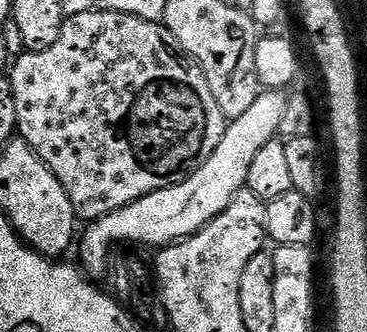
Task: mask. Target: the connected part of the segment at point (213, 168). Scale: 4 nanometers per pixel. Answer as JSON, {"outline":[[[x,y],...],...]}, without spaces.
{"outline":[[[265,89],[245,114],[231,119],[225,125],[222,140],[218,140],[218,148],[210,152],[207,160],[190,177],[183,178],[170,188],[142,196],[121,210],[110,212],[91,223],[85,229],[88,231],[85,234],[83,231],[78,238],[78,262],[84,273],[89,276],[103,275],[113,253],[112,246],[119,242],[137,242],[140,246],[163,248],[188,238],[191,234],[197,234],[207,222],[214,220],[214,216],[218,216],[230,205],[236,193],[245,189],[246,176],[250,173],[250,163],[254,156],[279,135],[287,99],[288,94],[284,90]]]}

